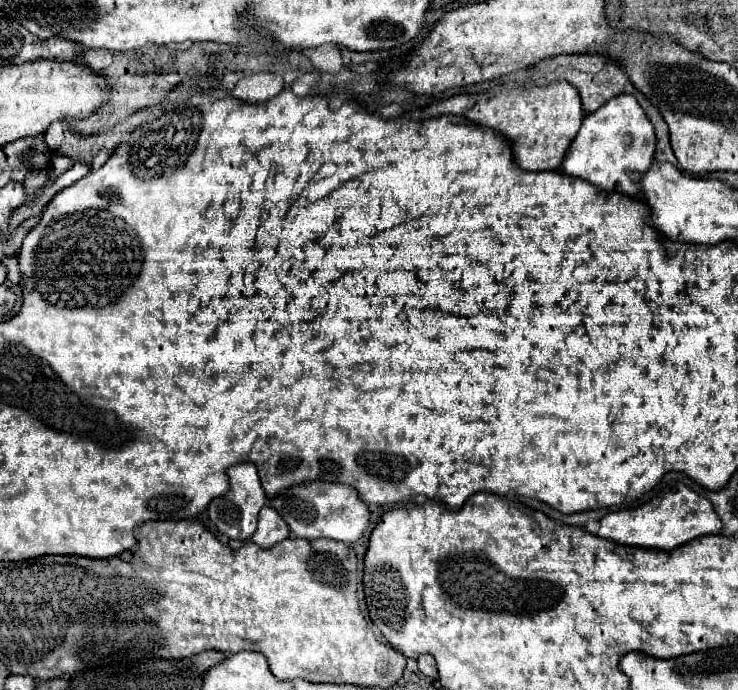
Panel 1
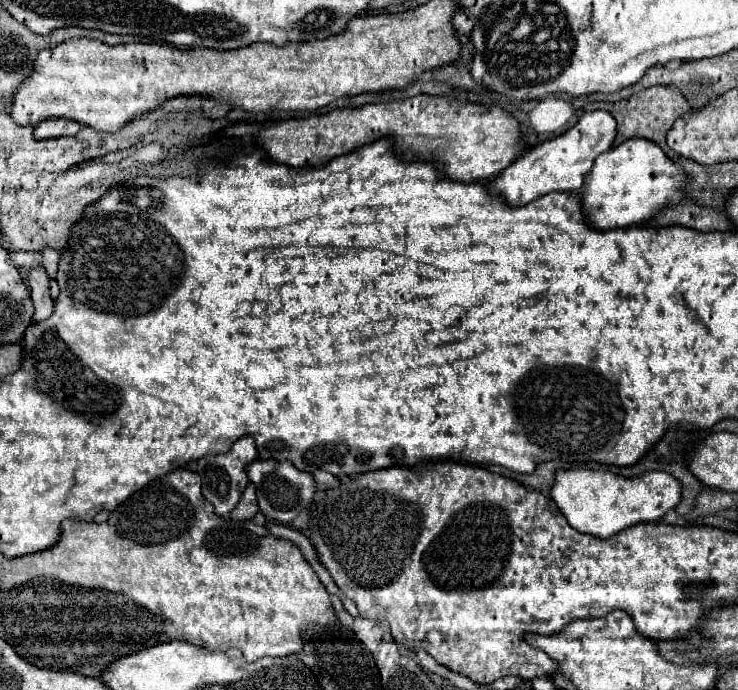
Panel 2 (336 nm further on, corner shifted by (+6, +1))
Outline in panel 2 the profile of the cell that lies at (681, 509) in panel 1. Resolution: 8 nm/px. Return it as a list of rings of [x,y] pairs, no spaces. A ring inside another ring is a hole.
[[[568,469],[554,473],[550,495],[576,531],[608,539],[630,525],[658,521],[668,509],[674,509],[680,501],[680,483],[666,471],[646,471],[638,477],[620,477],[610,471]]]

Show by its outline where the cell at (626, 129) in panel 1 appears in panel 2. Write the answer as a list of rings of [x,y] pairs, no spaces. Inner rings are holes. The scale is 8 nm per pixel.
[[[608,111],[584,113],[566,133],[522,153],[510,167],[488,183],[488,193],[502,197],[510,207],[520,207],[552,191],[578,191],[584,185],[584,177],[592,169],[596,157],[612,149],[614,137],[616,121]]]

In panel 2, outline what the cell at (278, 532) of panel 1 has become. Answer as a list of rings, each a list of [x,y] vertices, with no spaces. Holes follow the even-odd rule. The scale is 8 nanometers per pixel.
[[[248,483],[248,487],[244,489],[244,495],[240,497],[240,503],[232,509],[232,519],[234,521],[246,521],[252,519],[258,513],[258,503],[256,503],[256,495],[254,495],[254,487]]]

